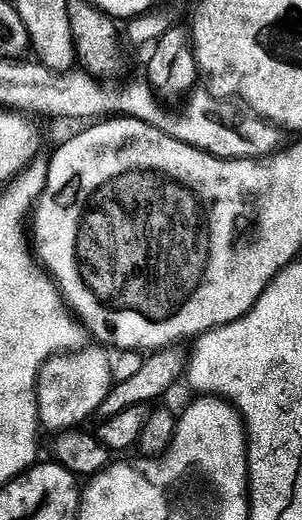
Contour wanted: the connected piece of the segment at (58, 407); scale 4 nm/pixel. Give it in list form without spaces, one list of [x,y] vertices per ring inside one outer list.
[[[90,349],[58,352],[43,363],[38,374],[38,417],[43,427],[48,426],[53,432],[78,428],[99,413],[115,379],[111,355]]]

